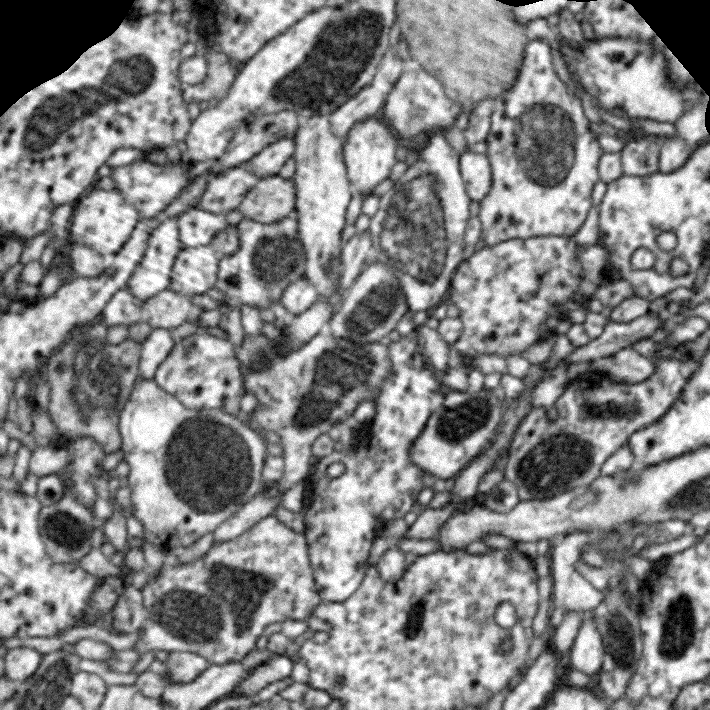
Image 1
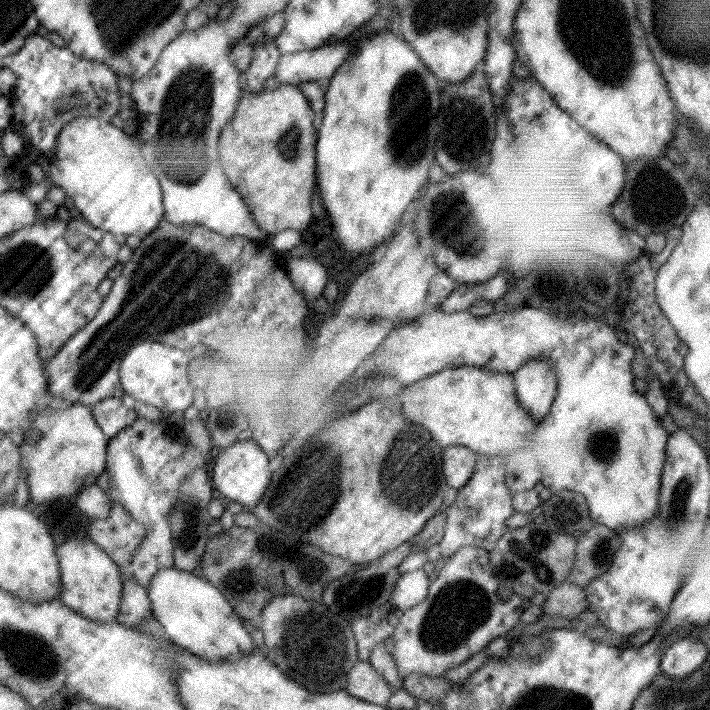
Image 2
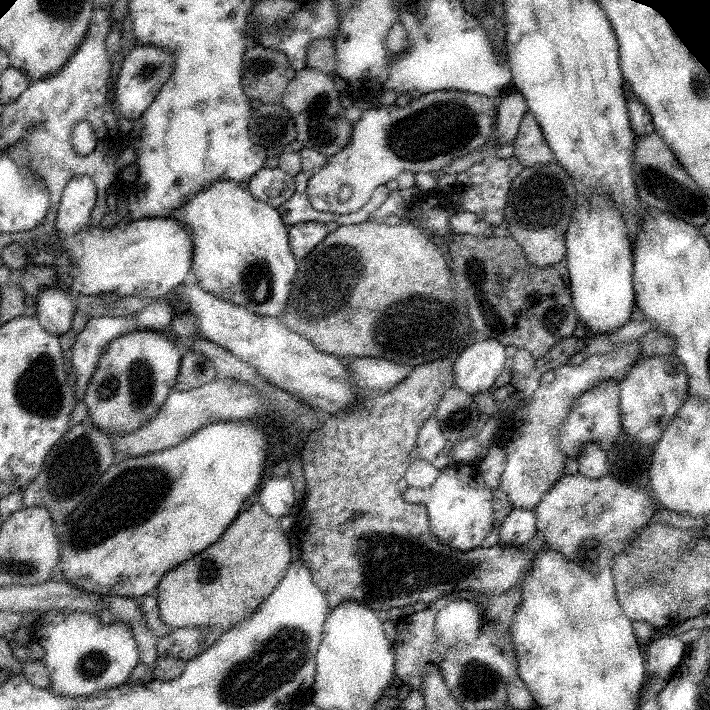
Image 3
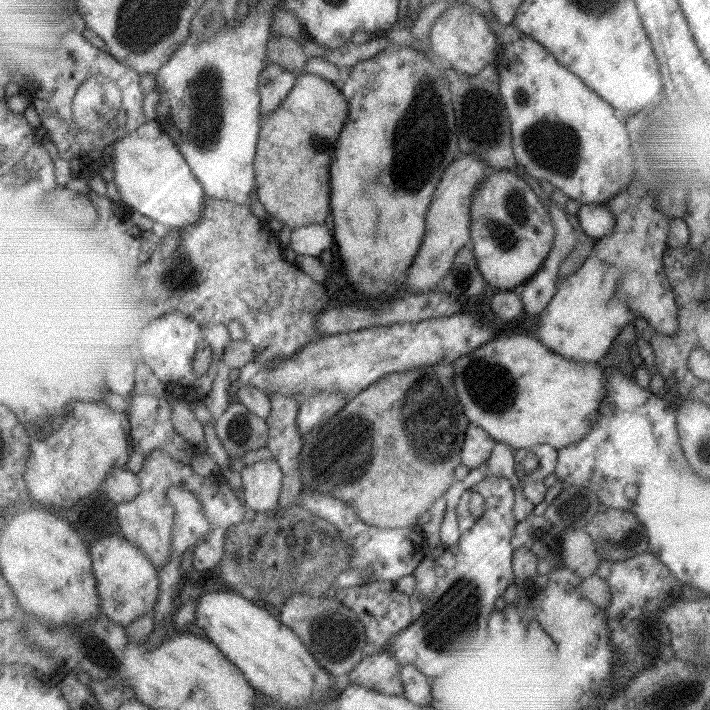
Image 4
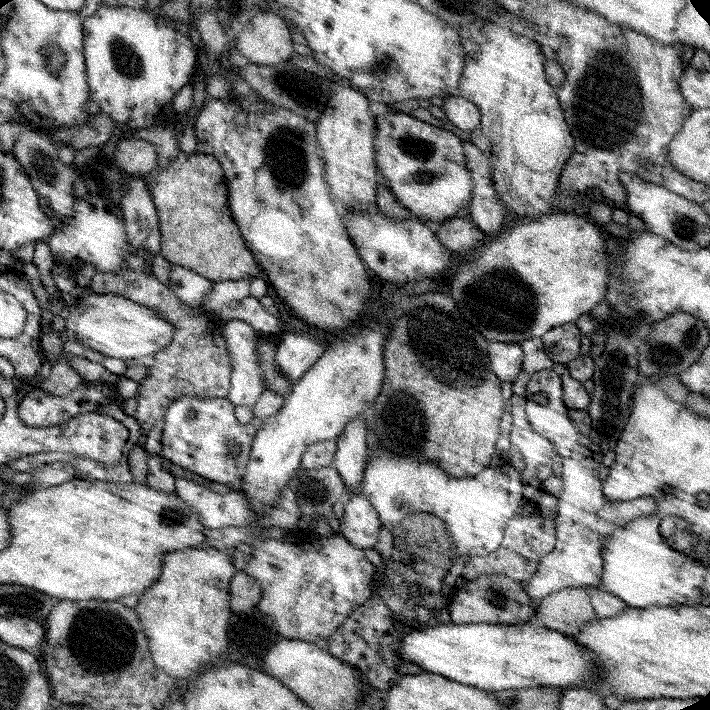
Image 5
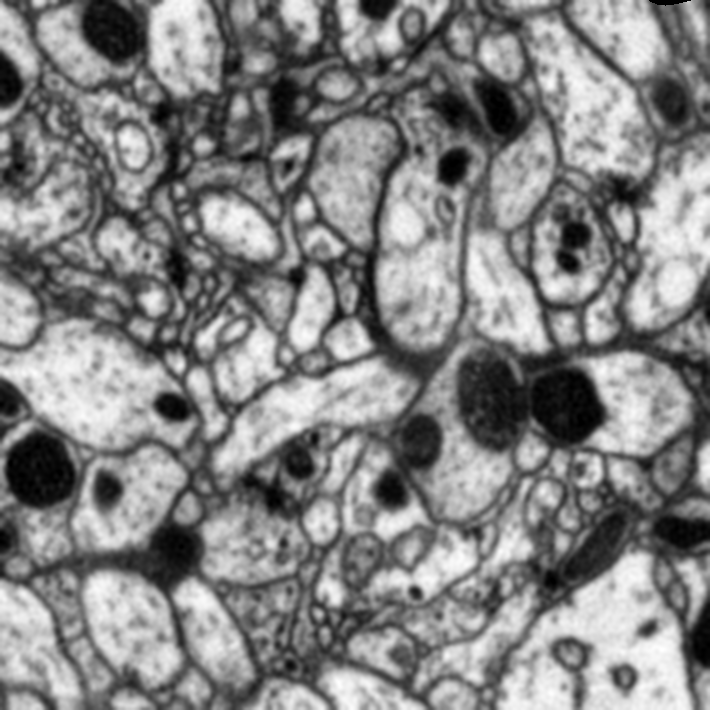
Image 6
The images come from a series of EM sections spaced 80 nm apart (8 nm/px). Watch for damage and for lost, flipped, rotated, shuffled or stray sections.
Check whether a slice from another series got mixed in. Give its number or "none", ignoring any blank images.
1

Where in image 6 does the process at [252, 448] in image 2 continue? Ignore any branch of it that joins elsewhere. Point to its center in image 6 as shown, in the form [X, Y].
[323, 516]

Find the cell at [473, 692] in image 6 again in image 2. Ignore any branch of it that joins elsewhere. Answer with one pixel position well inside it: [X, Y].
[365, 683]

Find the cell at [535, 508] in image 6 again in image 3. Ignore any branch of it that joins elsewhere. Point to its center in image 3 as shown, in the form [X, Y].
[437, 127]

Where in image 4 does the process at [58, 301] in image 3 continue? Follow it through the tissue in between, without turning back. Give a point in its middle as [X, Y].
[596, 221]

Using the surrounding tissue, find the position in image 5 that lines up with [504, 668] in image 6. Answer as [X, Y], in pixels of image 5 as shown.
[598, 555]

